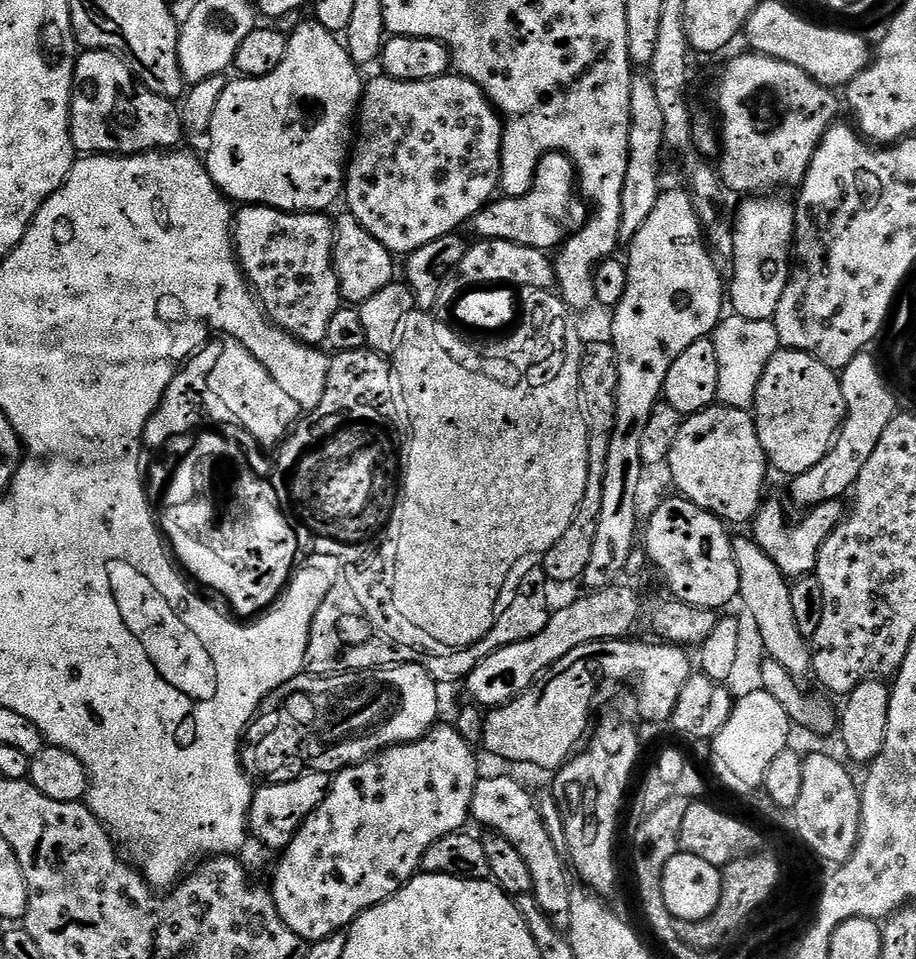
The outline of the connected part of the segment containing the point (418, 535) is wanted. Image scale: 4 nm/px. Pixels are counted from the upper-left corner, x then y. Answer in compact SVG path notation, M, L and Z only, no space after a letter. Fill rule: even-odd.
M532 290L527 293L523 299L523 303L528 307L528 316L526 318L526 327L521 328L519 334L513 338L509 344L499 344L499 346L486 346L483 342L476 344L467 344L454 329L448 324L443 324L440 320L435 320L428 310L413 310L410 314L406 314L406 318L400 327L400 341L398 342L398 350L390 357L391 367L400 373L400 380L406 385L408 391L407 401L414 406L414 426L416 427L416 440L413 448L407 454L402 464L402 487L398 492L396 508L392 512L392 517L388 520L388 527L382 533L382 543L388 547L389 552L400 556L400 568L396 568L396 601L398 611L404 612L404 616L408 616L408 620L413 620L415 624L420 624L420 628L424 628L424 632L429 633L431 638L437 642L446 642L455 647L465 648L480 639L486 638L486 634L494 626L496 621L496 603L500 597L502 586L506 582L506 578L516 565L521 563L525 558L531 557L532 552L543 554L550 550L550 546L554 546L554 542L558 542L558 538L562 538L562 534L566 530L570 530L570 522L574 522L578 506L582 502L582 494L586 494L586 482L588 481L588 431L586 430L586 422L582 418L582 410L578 406L578 374L580 373L580 359L584 353L584 344L581 343L578 330L576 329L576 320L573 313L568 307L568 303L552 290Z

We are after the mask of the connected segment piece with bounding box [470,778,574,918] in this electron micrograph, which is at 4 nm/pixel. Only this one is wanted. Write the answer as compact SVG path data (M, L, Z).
M481 778L474 786L470 816L482 827L488 828L484 830L506 838L506 842L510 842L510 846L514 846L514 850L522 854L526 866L530 866L536 901L549 916L564 918L570 910L574 891L573 885L568 885L570 872L566 867L566 860L561 849L554 846L546 830L537 797L532 796L535 795L529 789L511 778Z

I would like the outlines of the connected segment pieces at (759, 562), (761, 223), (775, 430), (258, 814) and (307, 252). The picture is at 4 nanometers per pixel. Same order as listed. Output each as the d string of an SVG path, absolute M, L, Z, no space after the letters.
M737 535L732 542L734 562L738 562L739 603L744 603L745 610L752 615L752 620L756 623L753 624L754 630L760 635L767 659L778 662L778 666L786 666L786 670L790 670L794 677L807 677L812 670L812 649L802 630L798 630L798 621L794 618L789 577L778 570L778 562L766 555L762 546L758 546L747 535L744 536Z
M761 194L741 200L744 201L741 202L740 209L735 209L732 226L734 252L730 269L730 308L742 318L772 320L778 310L778 302L782 302L782 290L786 290L788 285L796 238L796 209L791 199L783 200L780 194Z
M781 350L766 366L754 405L756 429L768 463L785 478L806 474L831 450L844 423L839 375L805 352Z
M303 772L298 778L287 780L281 784L264 784L257 787L252 793L248 811L248 831L251 839L257 840L264 848L276 848L275 850L287 848L288 843L294 838L294 834L298 834L302 822L306 822L306 818L310 818L310 814L314 814L314 810L318 810L318 806L322 806L326 794L331 789L332 776L327 772Z
M250 204L234 216L236 258L264 315L301 344L323 345L330 318L342 307L338 274L332 268L335 233L333 217L323 212L283 212Z

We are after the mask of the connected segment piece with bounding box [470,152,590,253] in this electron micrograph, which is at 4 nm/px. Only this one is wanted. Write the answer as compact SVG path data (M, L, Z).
M551 152L538 162L536 177L527 194L493 199L478 215L472 217L470 228L482 240L505 240L551 253L563 245L560 243L571 232L579 233L589 223L589 205L577 195L577 188L578 177L571 158L560 152Z

